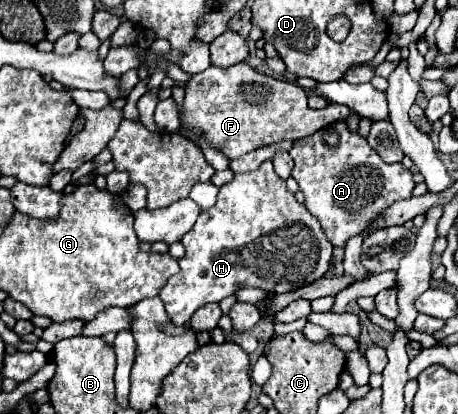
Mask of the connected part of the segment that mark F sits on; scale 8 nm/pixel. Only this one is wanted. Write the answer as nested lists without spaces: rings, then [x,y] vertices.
[[[245,62],[229,68],[209,66],[205,72],[195,74],[185,88],[181,112],[183,124],[203,130],[207,142],[221,150],[227,158],[237,158],[245,152],[281,140],[305,138],[337,120],[345,122],[349,116],[351,110],[339,104],[327,104],[323,110],[311,110],[303,88],[293,82],[261,74]]]

